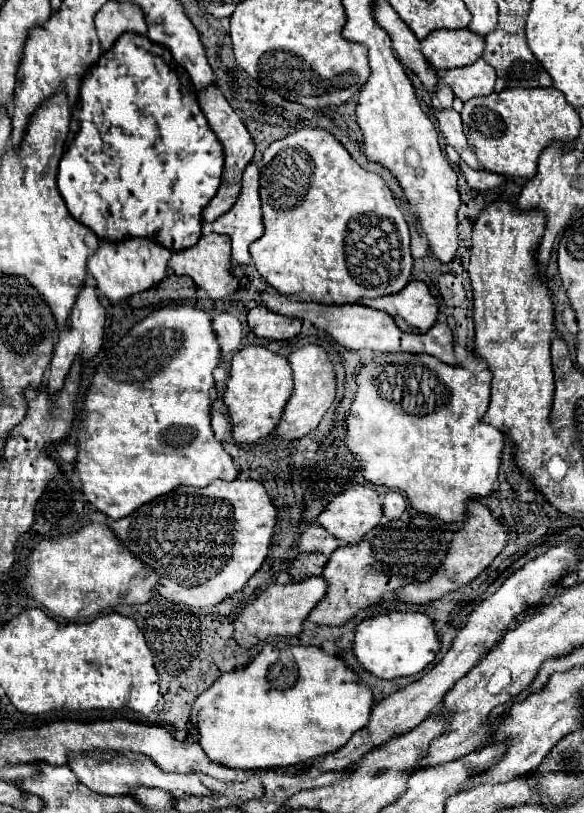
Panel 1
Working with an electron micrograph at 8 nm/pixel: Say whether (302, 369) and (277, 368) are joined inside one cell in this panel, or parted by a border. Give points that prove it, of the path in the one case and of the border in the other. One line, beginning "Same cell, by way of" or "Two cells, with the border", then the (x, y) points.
Two cells, with the border (274, 432), (276, 424), (280, 420), (282, 410), (284, 410), (284, 406), (290, 399), (293, 390), (292, 369), (289, 367), (286, 356)

